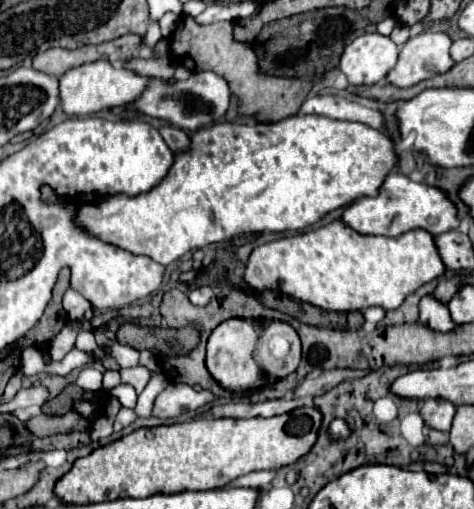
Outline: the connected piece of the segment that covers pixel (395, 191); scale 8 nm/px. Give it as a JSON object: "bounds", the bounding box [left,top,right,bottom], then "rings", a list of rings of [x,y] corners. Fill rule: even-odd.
{"bounds":[341,171,457,237],"rings":[[[391,171],[377,197],[363,197],[349,205],[341,215],[343,225],[351,227],[361,235],[385,235],[397,237],[411,229],[427,229],[429,233],[445,233],[451,227],[457,227],[457,209],[447,199],[441,189],[429,187],[425,183],[415,183],[407,175]]]}

